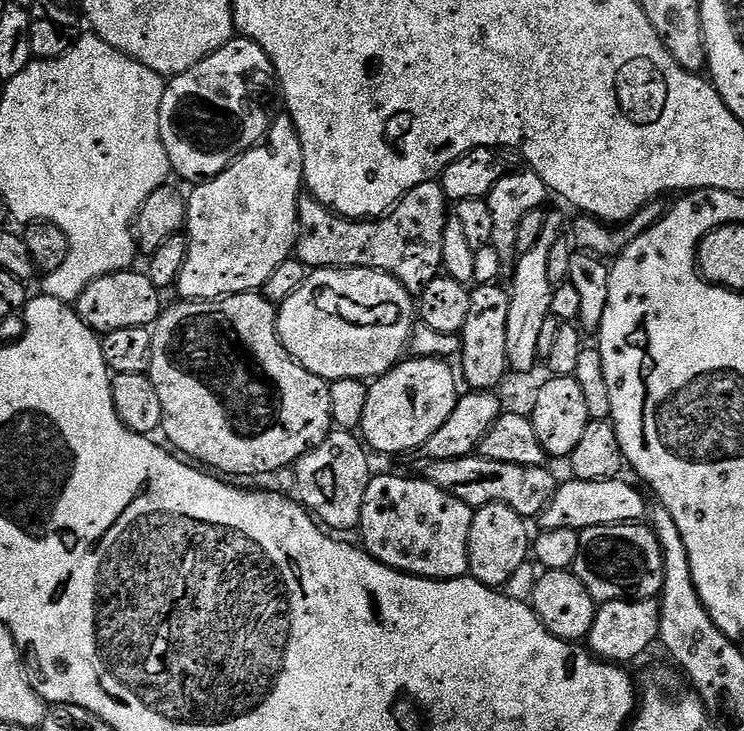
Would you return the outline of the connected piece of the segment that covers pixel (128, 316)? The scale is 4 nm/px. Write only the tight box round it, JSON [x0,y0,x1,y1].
[74,271,162,334]

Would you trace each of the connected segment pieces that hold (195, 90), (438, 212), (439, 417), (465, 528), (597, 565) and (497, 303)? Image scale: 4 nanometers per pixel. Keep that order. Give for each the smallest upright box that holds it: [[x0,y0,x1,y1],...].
[[160,38,278,182],[295,180,450,294],[358,358,458,456],[358,475,474,580],[574,523,664,604],[459,283,510,392]]

